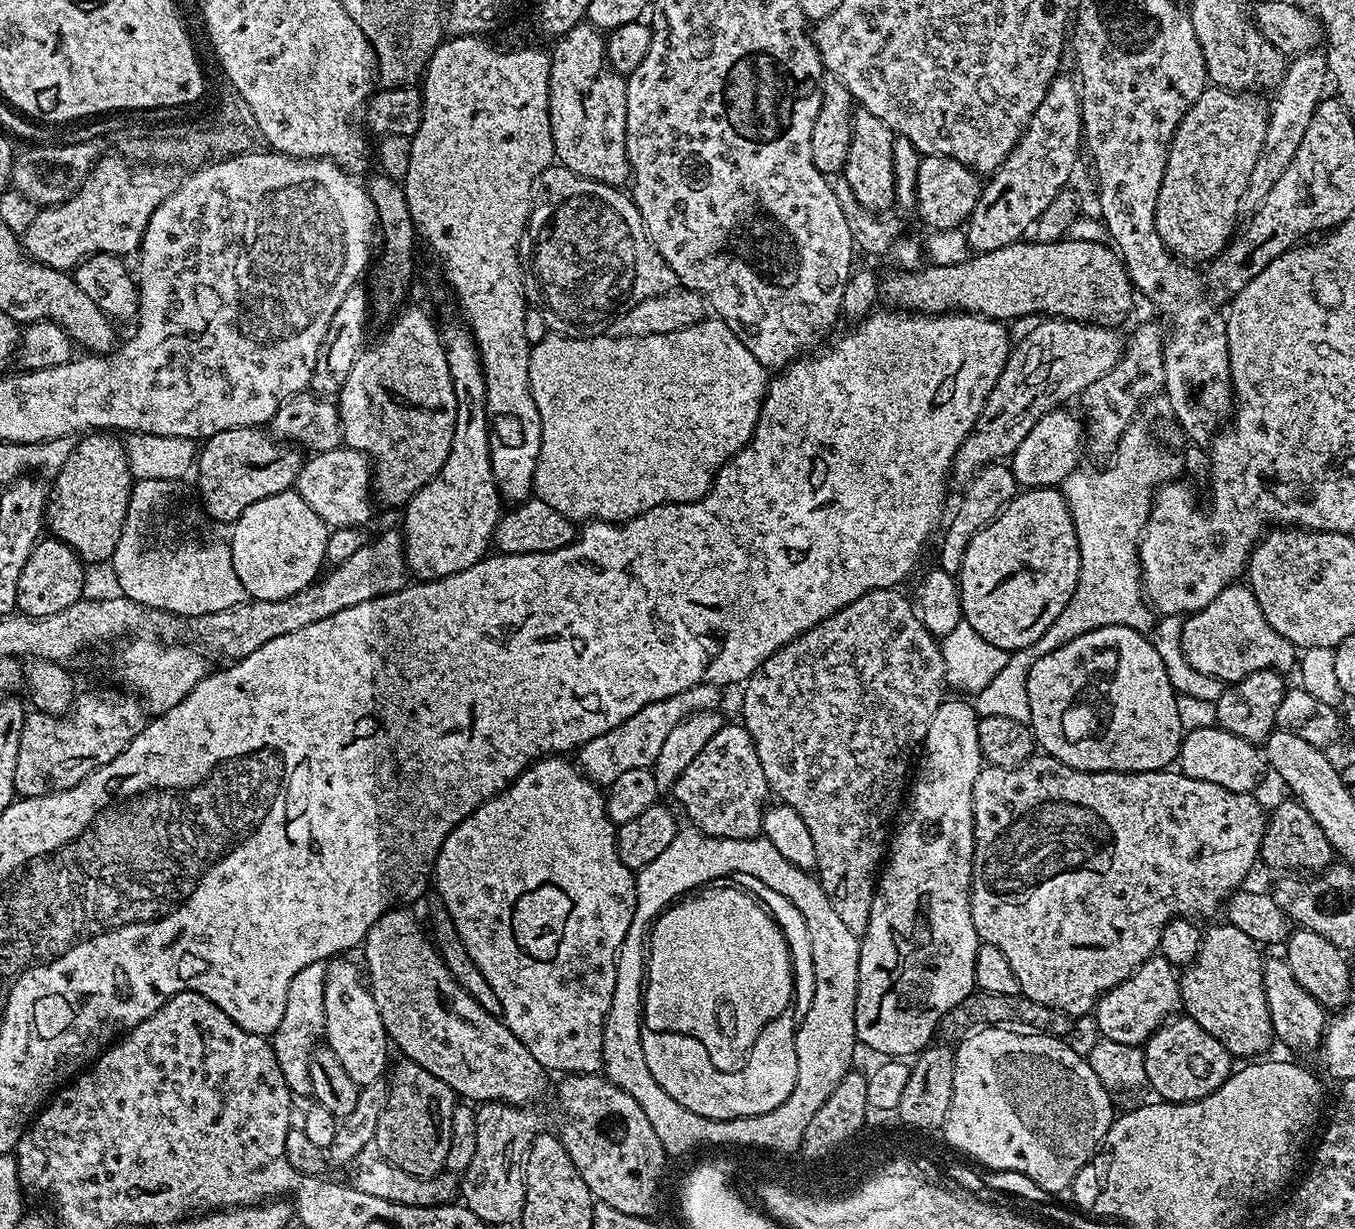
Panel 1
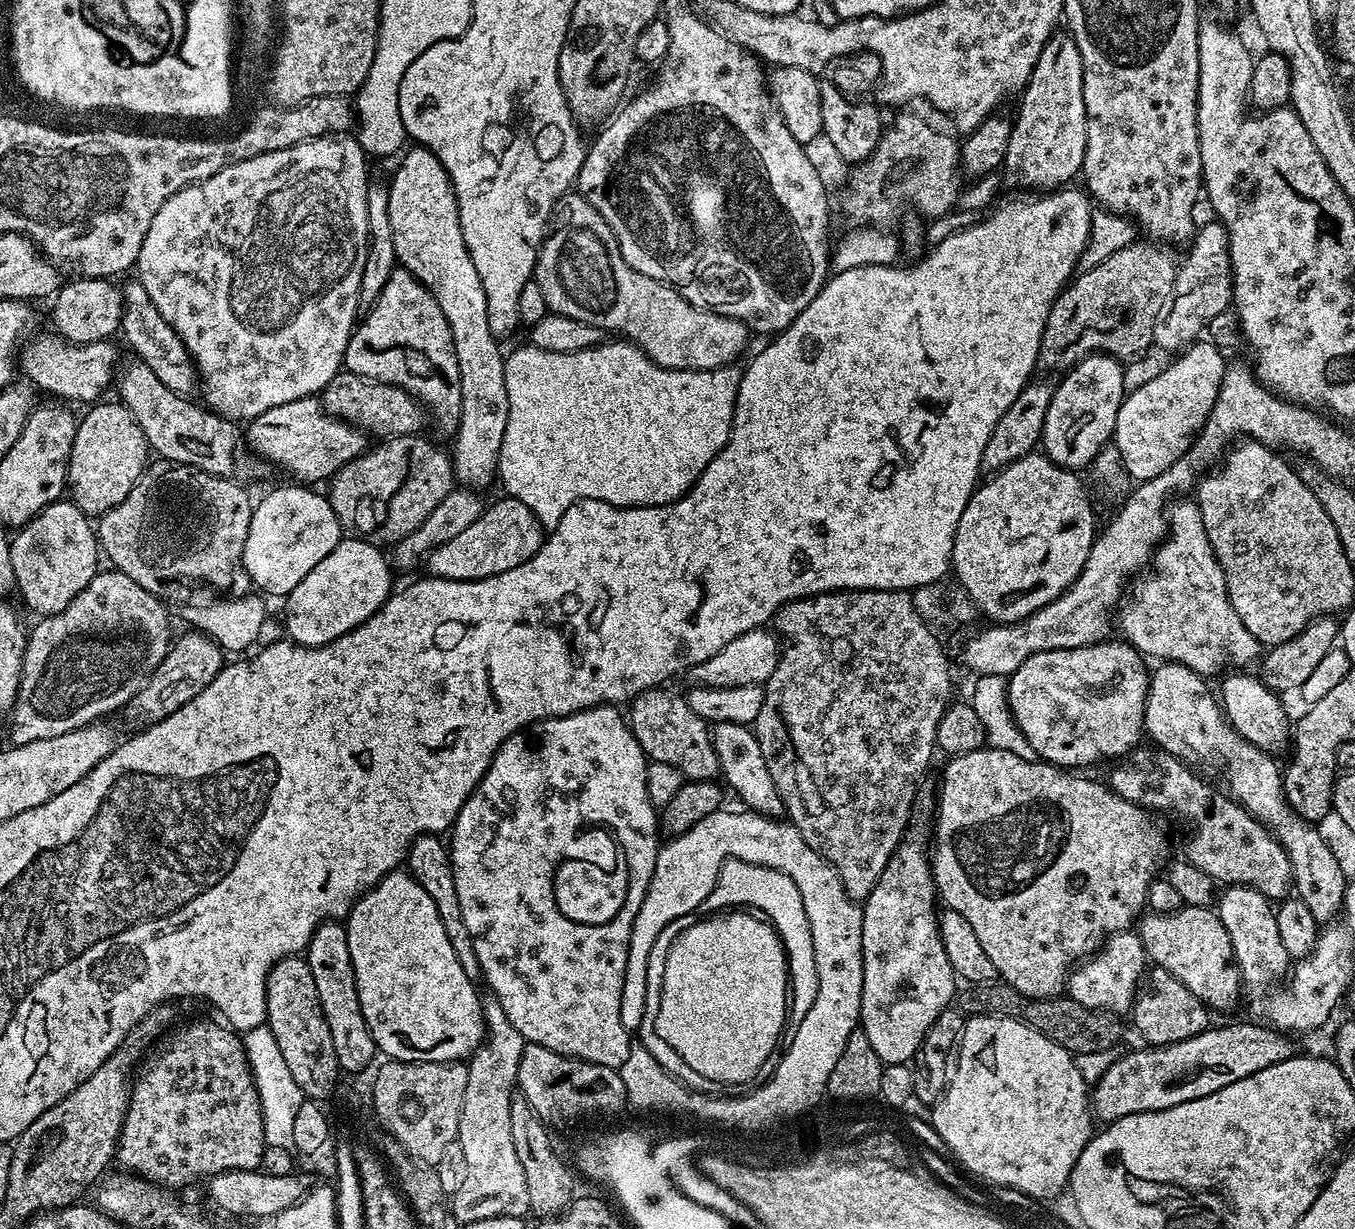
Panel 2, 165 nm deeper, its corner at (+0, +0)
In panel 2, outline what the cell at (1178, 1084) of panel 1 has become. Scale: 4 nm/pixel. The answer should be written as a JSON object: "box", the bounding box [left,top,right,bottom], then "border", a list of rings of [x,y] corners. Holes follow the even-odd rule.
{"box":[1130,966,1210,1046],"border":[[[1155,966],[1149,967],[1140,979],[1140,987],[1136,989],[1136,999],[1130,1009],[1132,1024],[1144,1039],[1141,1041],[1148,1046],[1173,1044],[1202,1034],[1210,1027],[1208,1015],[1210,1009],[1207,1004],[1194,998],[1194,994],[1190,994],[1174,974]]]}

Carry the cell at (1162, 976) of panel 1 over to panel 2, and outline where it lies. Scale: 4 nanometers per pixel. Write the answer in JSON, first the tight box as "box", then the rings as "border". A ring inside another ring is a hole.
{"box":[1066,931,1146,1014],"border":[[[1135,931],[1116,932],[1104,941],[1102,947],[1093,952],[1079,966],[1068,973],[1066,995],[1090,1010],[1109,1014],[1127,1013],[1136,999],[1136,989],[1146,971],[1146,957],[1139,935]]]}

